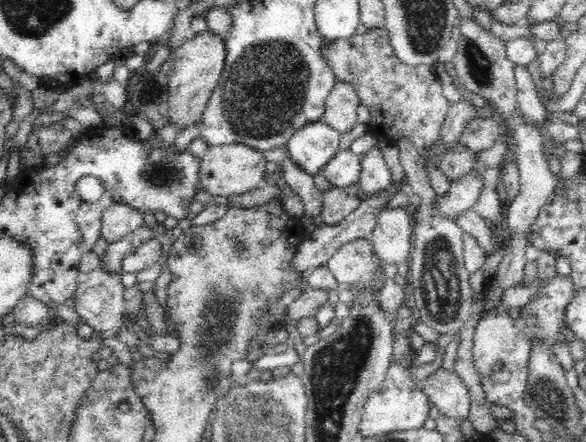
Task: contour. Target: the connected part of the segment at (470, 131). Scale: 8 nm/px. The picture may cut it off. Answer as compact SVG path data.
M475 117L461 131L459 139L479 152L493 146L495 140L500 137L499 130L501 130L501 122L497 118Z

